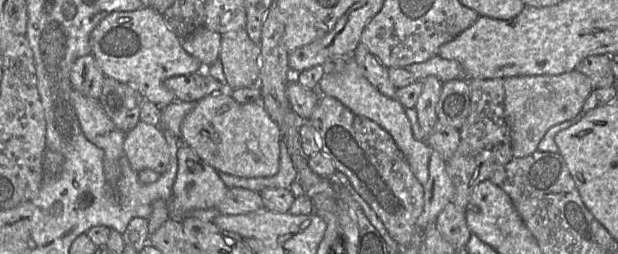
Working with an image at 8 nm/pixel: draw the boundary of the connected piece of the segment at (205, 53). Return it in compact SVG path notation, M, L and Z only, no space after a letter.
M202 26L182 40L182 47L203 66L208 66L218 60L221 40L222 34Z

